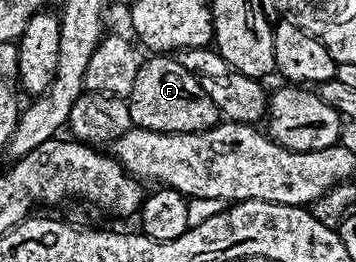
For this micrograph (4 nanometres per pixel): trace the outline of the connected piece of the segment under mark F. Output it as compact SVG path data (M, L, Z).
M155 53L140 66L135 84L127 99L131 122L140 131L160 131L165 135L181 135L207 131L220 122L217 105L209 101L209 93L201 89L192 71L186 71L178 58L167 53Z

